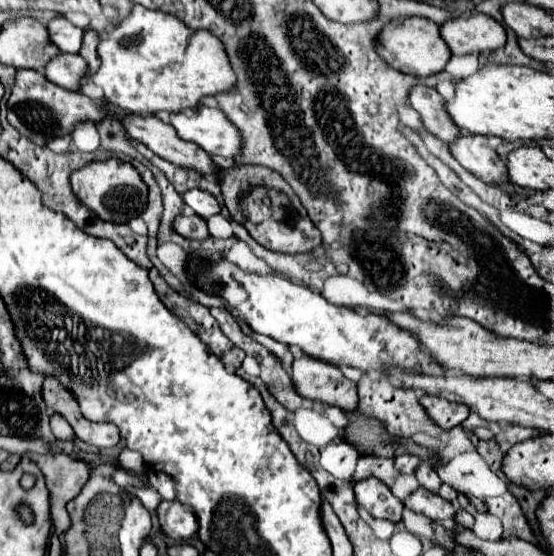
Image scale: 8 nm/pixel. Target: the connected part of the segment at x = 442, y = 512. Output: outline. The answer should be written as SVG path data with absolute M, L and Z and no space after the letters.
M418 488L414 490L406 500L404 506L410 508L412 512L424 514L436 522L446 522L446 518L454 518L454 506L450 502L446 502L444 498L440 498L438 494L432 494L426 488Z

